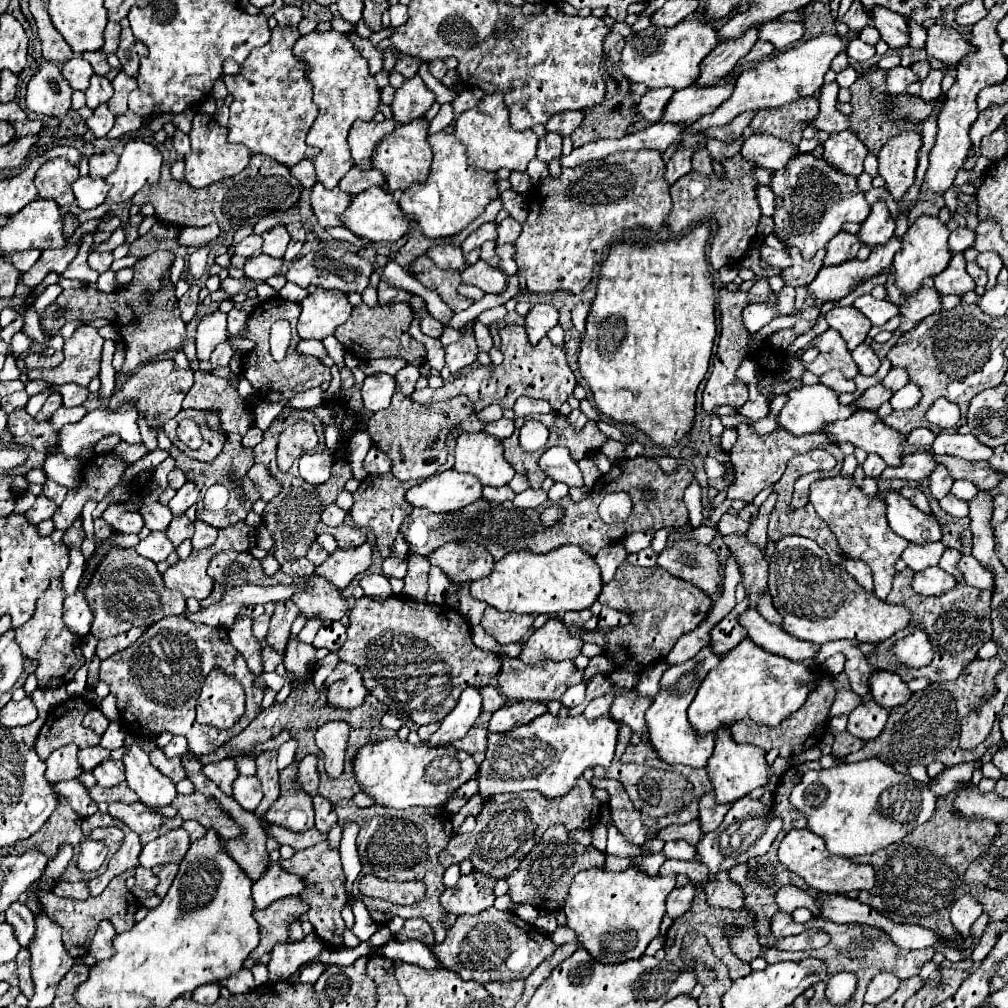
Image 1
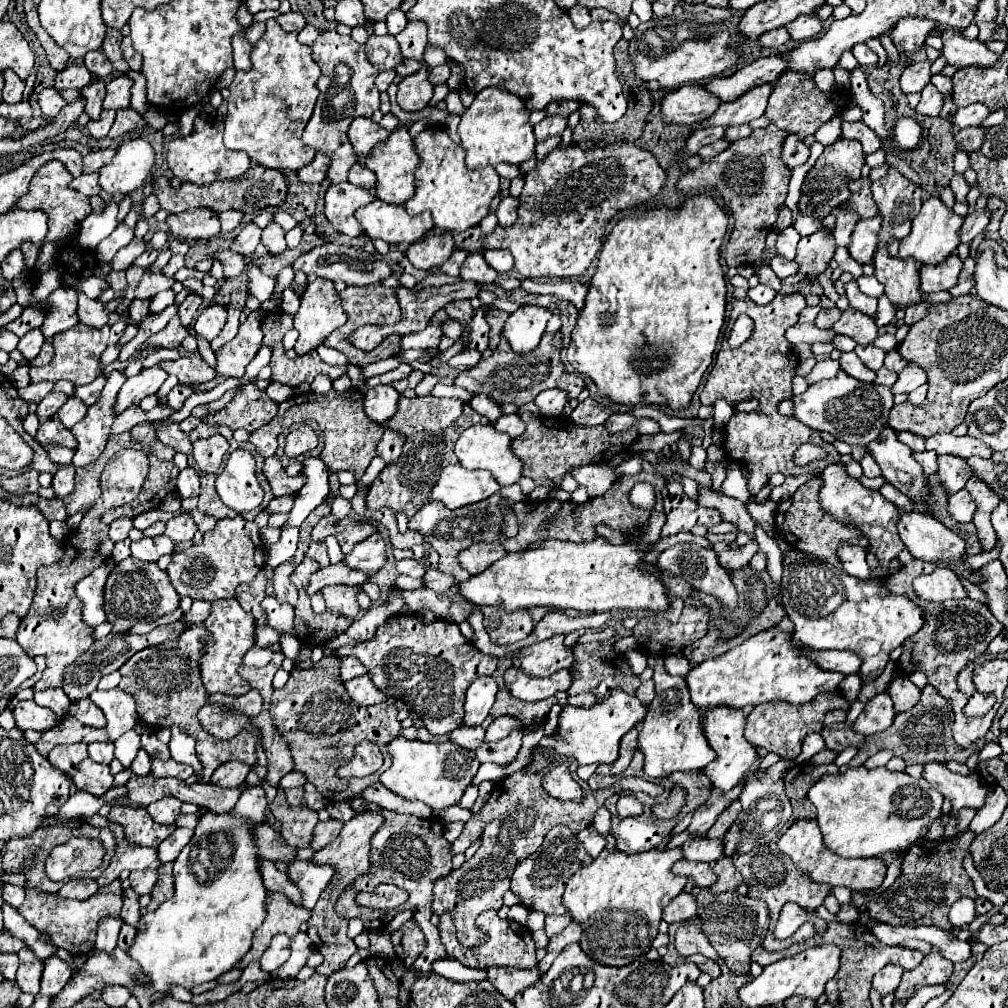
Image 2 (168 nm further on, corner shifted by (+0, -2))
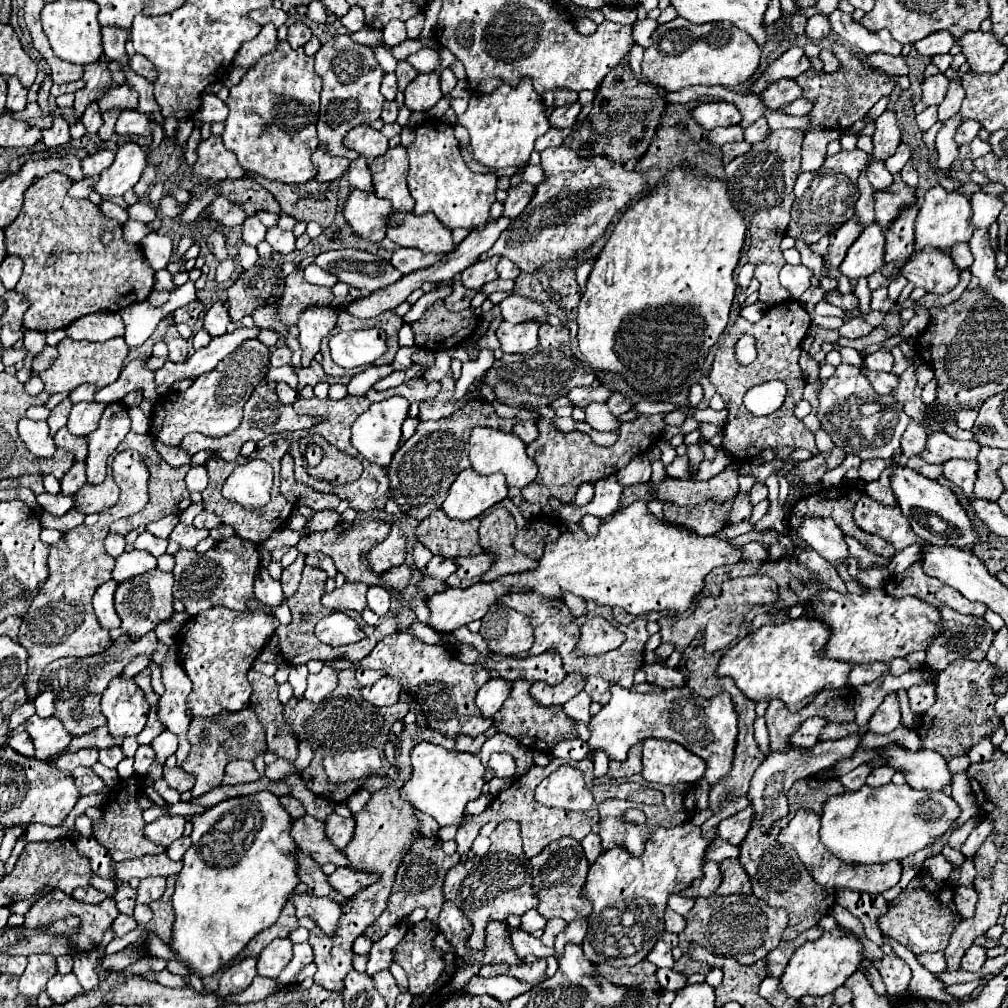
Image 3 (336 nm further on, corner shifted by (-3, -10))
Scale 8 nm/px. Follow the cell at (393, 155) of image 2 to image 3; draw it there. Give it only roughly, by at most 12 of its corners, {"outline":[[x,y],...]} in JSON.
{"outline":[[402,145],[384,153],[372,175],[376,197],[394,211],[412,211],[406,187],[408,159]]}

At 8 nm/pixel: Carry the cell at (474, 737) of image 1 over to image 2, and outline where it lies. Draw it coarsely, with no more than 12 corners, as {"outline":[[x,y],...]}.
{"outline":[[459,727],[451,741],[477,749],[485,741],[483,727]]}

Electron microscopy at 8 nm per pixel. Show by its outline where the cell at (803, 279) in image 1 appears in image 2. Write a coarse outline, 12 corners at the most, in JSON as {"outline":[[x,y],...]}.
{"outline":[[831,233],[801,237],[799,277],[817,279],[837,249]]}

